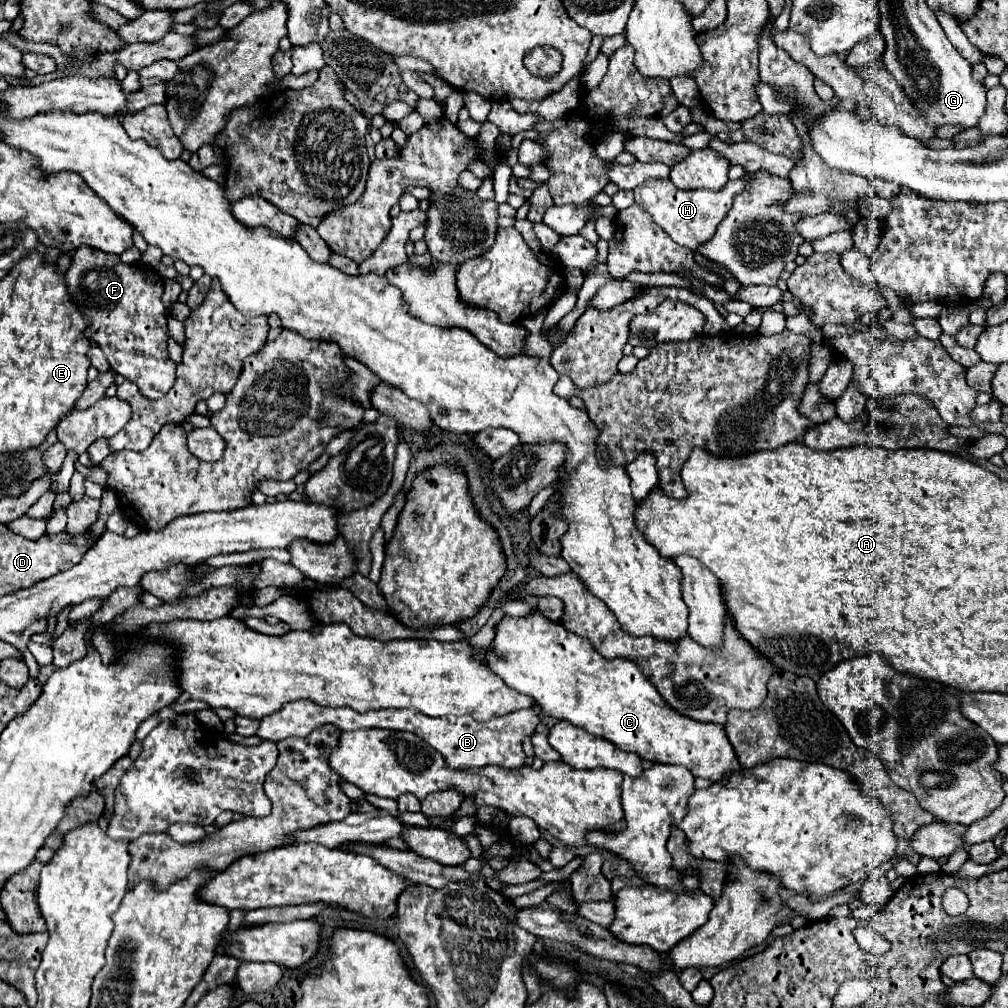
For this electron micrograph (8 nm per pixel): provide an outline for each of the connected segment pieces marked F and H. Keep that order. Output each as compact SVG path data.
M77 248L65 272L67 292L77 310L89 318L85 336L95 340L111 368L135 382L143 396L157 400L175 384L175 362L167 356L167 316L161 302L163 280L143 264L123 264L119 256Z
M745 172L743 178L739 178L735 182L733 180L727 182L719 192L711 192L711 190L679 190L671 184L669 178L665 178L665 180L645 180L645 184L637 186L633 192L635 192L635 204L639 204L645 212L649 212L653 216L653 220L679 246L693 248L694 259L700 266L715 270L716 265L698 254L697 248L701 244L705 244L705 240L713 238L713 232L717 230L719 222L729 214L735 196L745 192L745 188L749 188L751 182L753 182L753 174Z

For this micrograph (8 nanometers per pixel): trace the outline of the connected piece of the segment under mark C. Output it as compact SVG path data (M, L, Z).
M533 610L527 616L511 618L503 616L503 620L495 626L495 636L487 652L489 670L495 672L509 688L527 694L535 700L535 704L543 710L543 714L553 716L557 720L569 720L575 726L585 728L587 732L607 738L617 744L621 750L637 752L641 758L663 764L681 764L693 776L707 778L711 782L721 782L735 768L741 770L733 746L727 740L727 734L717 724L703 724L691 718L677 714L671 706L667 706L657 694L655 686L643 676L637 664L625 658L605 658L601 656L589 640L569 632L561 622L549 622L541 616L539 610Z

